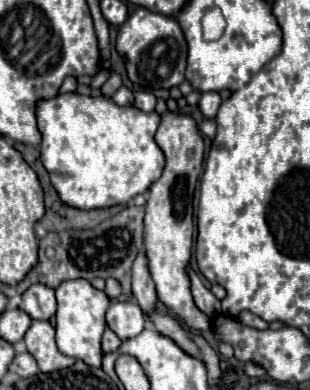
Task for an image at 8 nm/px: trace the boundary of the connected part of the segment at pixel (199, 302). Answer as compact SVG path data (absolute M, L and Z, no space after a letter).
M192 266L186 268L188 270L188 278L190 278L190 288L192 288L192 296L194 296L194 302L196 306L210 318L214 318L216 314L220 314L220 300L208 290L204 288L204 284L200 282L200 278L196 276L196 272L192 270Z

